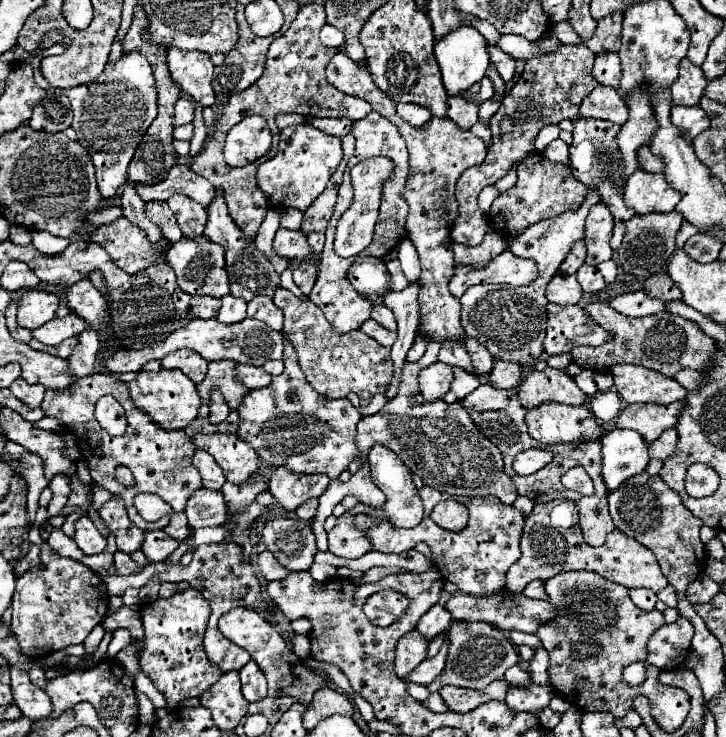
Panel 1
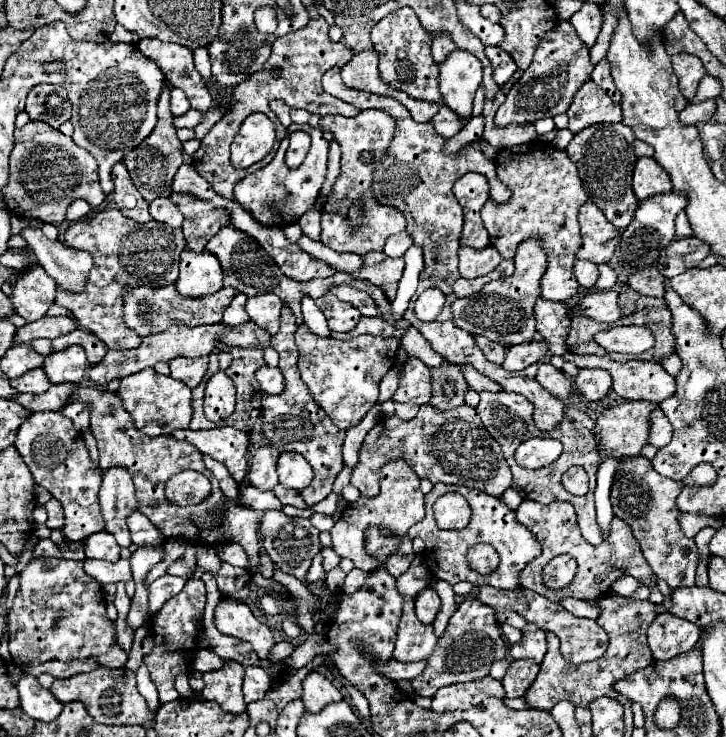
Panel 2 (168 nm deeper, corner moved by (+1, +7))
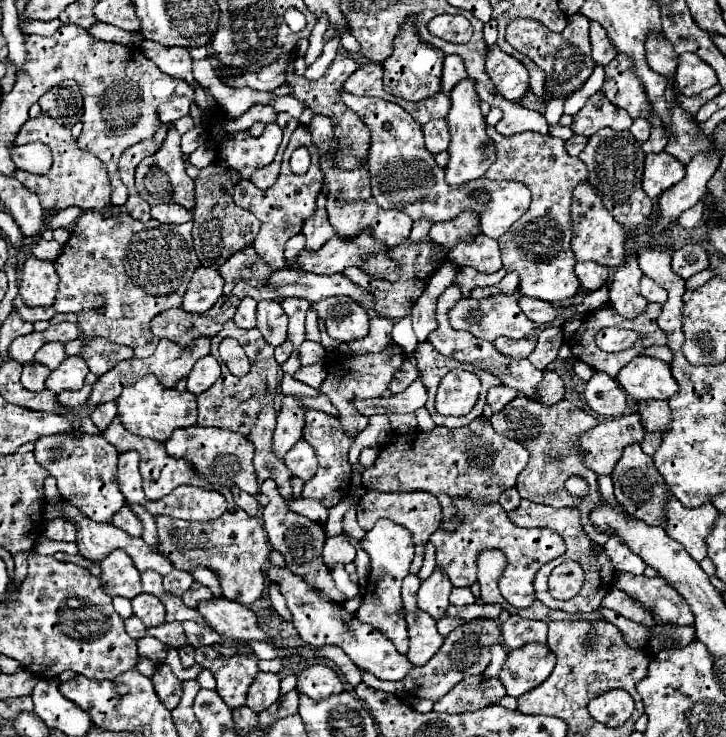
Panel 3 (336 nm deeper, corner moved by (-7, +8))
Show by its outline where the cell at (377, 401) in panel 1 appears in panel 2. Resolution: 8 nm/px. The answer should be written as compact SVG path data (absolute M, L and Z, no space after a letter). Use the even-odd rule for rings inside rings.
M394 365L394 367L384 375L384 379L382 379L382 383L380 383L380 399L378 399L378 405L384 403L384 401L388 401L388 399L394 395L396 387L398 387L398 365Z

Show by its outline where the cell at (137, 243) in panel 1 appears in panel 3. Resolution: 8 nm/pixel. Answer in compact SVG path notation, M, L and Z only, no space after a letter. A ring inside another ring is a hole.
M84 212L54 262L60 276L54 308L58 312L74 312L82 336L102 336L114 344L130 346L136 358L152 356L160 340L150 332L148 320L182 304L186 286L196 266L200 266L190 232L192 222L140 222L128 212L108 218L100 212ZM96 298L104 298L102 308L94 308Z

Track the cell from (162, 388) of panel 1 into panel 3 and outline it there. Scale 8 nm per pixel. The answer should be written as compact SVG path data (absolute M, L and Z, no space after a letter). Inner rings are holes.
M152 374L142 376L134 386L124 388L120 398L116 400L116 404L118 404L118 416L126 430L130 430L132 434L138 434L138 436L160 440L160 442L166 442L170 438L172 430L196 426L196 422L198 422L196 396L190 394L188 390L180 392L176 388L162 388L160 380L156 380L156 376L152 376Z

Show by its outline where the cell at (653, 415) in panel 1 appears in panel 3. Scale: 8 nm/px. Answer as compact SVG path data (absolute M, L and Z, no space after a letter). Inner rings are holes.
M634 412L620 418L606 418L584 434L580 446L586 452L588 468L598 476L610 476L624 448L630 444L642 444L644 436L646 430L640 422L640 414Z

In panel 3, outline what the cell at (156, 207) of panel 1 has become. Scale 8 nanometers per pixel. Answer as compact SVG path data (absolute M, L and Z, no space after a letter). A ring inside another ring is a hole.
M158 204L152 206L152 218L164 224L184 224L192 218L192 214L178 204Z

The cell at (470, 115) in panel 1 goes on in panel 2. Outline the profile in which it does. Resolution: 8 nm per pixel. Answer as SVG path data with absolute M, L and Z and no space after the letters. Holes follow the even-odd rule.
M444 105L432 119L432 125L434 125L434 131L438 131L440 137L444 137L444 139L450 139L452 135L456 135L462 129L462 121L458 119L458 115Z

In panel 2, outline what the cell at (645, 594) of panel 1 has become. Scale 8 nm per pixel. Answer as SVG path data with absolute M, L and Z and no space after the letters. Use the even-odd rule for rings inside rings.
M624 575L624 577L616 579L616 583L612 583L612 587L610 587L610 589L612 589L614 593L622 595L622 597L630 597L638 587L640 587L638 579L632 579L630 575Z

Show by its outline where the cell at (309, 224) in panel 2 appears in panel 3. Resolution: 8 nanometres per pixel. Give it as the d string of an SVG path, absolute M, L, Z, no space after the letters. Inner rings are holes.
M324 192L318 194L316 214L312 218L308 218L308 222L304 222L302 234L306 236L306 250L318 250L320 246L324 246L324 242L328 242L336 234L328 222L326 194Z

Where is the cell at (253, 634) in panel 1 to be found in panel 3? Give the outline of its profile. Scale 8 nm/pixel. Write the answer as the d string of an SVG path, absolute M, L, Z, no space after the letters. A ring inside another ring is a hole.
M212 598L208 602L200 602L196 610L204 616L208 626L224 638L236 642L250 642L250 640L268 642L268 634L258 626L256 614L240 602L232 602L226 598Z

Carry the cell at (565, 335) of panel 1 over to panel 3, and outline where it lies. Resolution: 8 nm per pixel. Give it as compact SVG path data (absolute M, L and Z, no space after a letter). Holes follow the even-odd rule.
M520 298L520 308L524 310L524 314L536 322L536 324L552 324L556 318L556 308L544 300L536 300L536 298Z

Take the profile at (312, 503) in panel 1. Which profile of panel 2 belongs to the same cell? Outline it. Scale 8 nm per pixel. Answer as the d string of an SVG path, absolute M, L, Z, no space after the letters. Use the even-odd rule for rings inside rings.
M280 359L278 369L282 371L282 375L286 379L286 389L280 395L264 395L262 397L262 411L264 411L262 431L274 447L284 449L284 451L296 451L312 465L314 479L310 483L310 487L300 493L304 497L306 505L312 507L332 493L334 479L340 473L340 469L344 467L342 443L344 443L346 433L342 429L338 429L328 419L328 415L314 403L308 387L304 387L304 381L300 379L296 359Z

